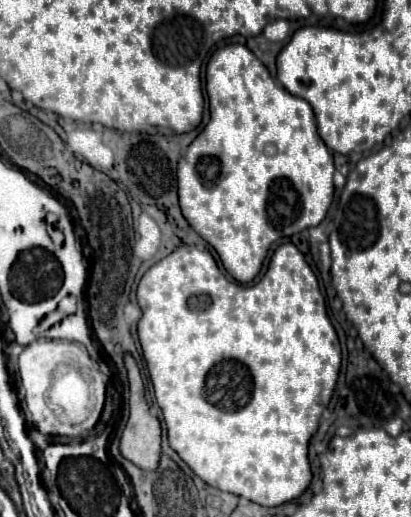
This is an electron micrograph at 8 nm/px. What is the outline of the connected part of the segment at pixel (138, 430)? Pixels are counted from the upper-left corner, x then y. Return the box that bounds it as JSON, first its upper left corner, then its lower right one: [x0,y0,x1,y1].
[121,352,161,470]

